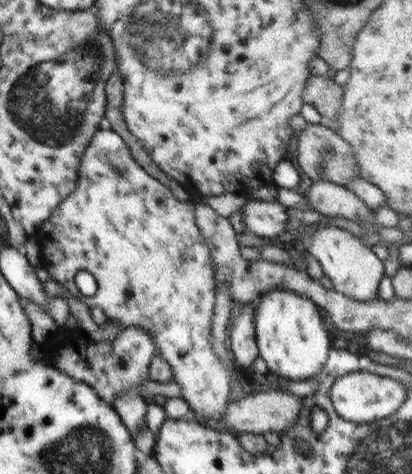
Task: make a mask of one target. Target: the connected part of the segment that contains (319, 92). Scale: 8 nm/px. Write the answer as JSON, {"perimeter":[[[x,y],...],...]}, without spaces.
{"perimeter":[[[310,76],[306,82],[304,103],[314,106],[322,114],[338,115],[343,102],[345,87],[326,76]]]}

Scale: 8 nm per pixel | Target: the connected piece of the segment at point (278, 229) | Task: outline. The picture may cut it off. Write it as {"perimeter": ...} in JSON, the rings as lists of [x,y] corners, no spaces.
{"perimeter":[[[252,200],[242,207],[245,230],[258,237],[277,237],[287,229],[290,217],[284,204],[276,201]]]}

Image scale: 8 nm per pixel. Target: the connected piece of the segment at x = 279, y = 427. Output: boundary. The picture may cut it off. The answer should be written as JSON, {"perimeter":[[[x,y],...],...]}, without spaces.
{"perimeter":[[[280,390],[250,391],[240,399],[236,399],[236,401],[229,401],[226,405],[226,411],[222,415],[220,428],[236,431],[238,434],[254,433],[263,435],[266,431],[283,434],[286,429],[292,429],[294,423],[298,424],[300,409],[304,409],[302,397],[300,396],[294,396]]]}

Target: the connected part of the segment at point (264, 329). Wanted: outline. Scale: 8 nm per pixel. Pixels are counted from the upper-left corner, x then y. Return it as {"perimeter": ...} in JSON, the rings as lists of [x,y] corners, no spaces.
{"perimeter":[[[270,287],[254,301],[256,344],[268,371],[290,380],[314,378],[324,368],[330,353],[330,336],[324,327],[322,309],[304,295],[286,287]]]}

